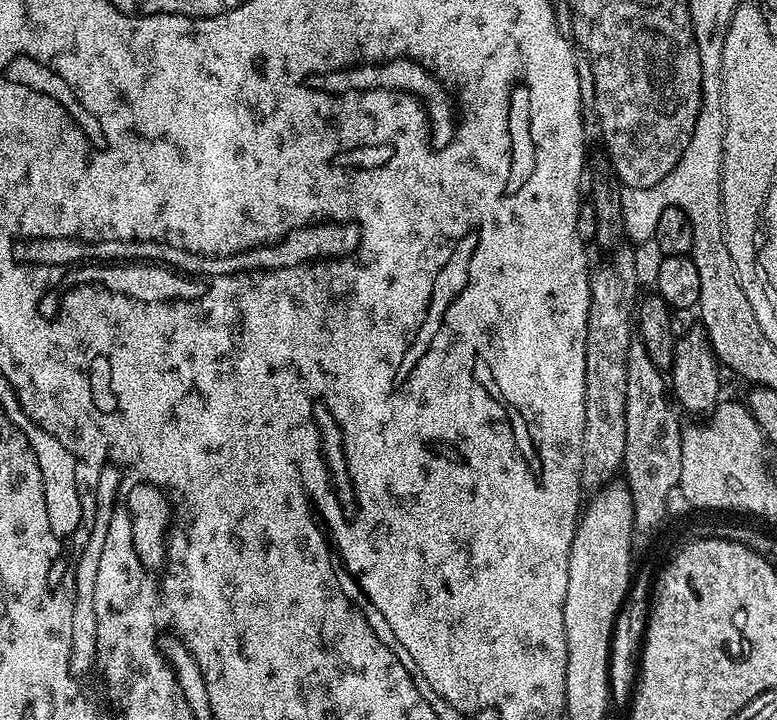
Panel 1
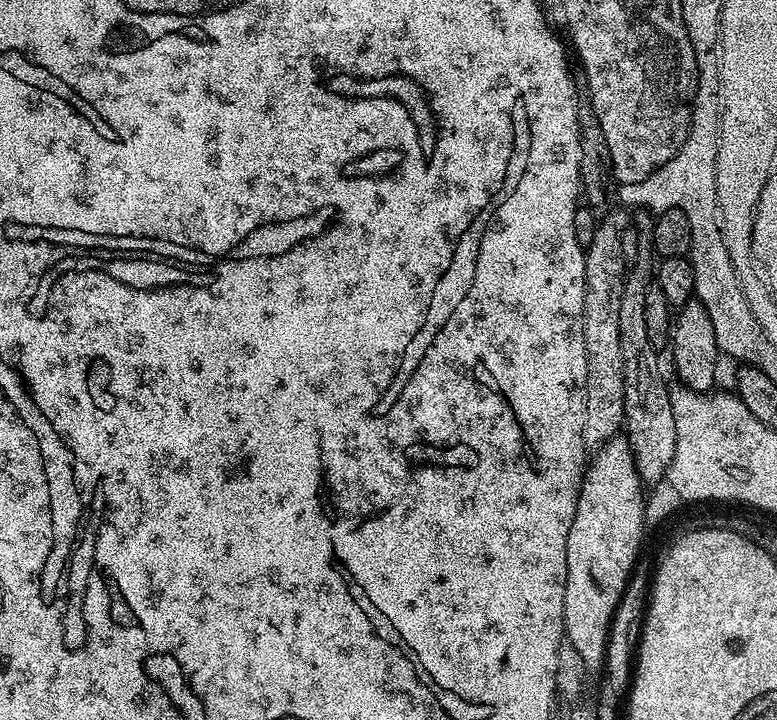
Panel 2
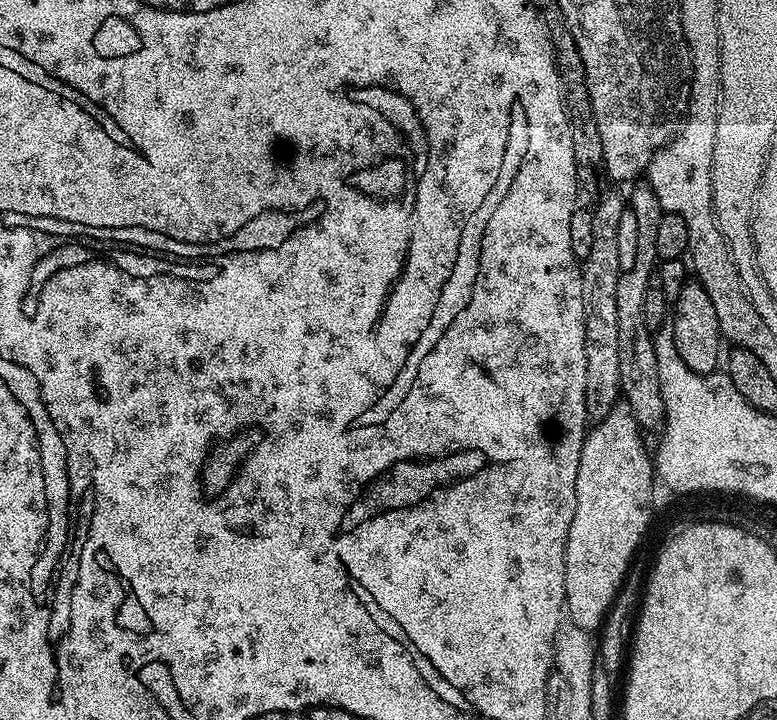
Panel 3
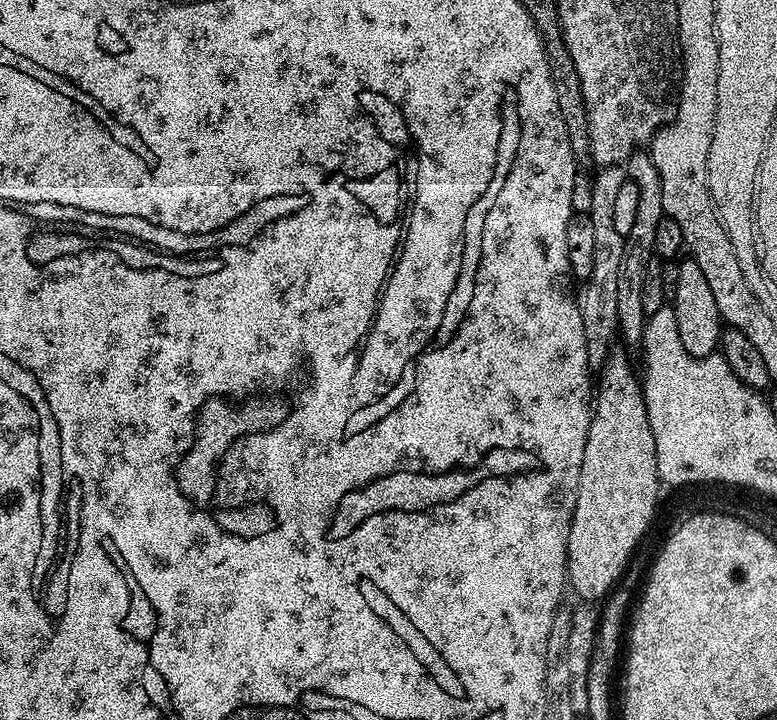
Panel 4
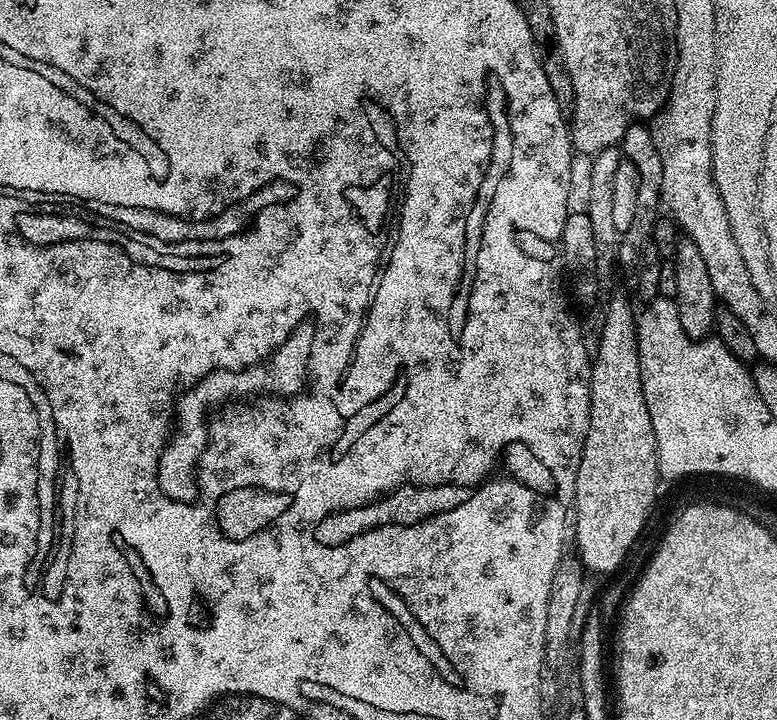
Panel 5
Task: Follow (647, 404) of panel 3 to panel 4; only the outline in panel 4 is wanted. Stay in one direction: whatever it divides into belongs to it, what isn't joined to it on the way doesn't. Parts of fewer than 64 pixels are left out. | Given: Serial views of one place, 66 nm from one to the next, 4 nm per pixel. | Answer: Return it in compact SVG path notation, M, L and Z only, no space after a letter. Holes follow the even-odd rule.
M637 150L626 161L626 172L636 183L636 213L632 216L632 225L624 236L624 257L618 266L618 336L628 344L639 345L644 339L644 321L642 310L642 282L646 278L646 266L654 260L654 234L658 222L664 217L662 206L662 182L647 151Z

